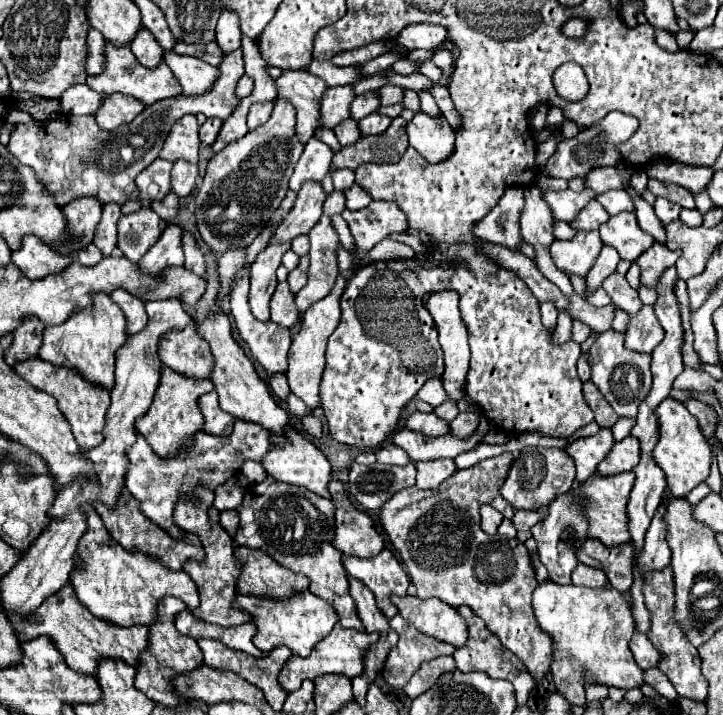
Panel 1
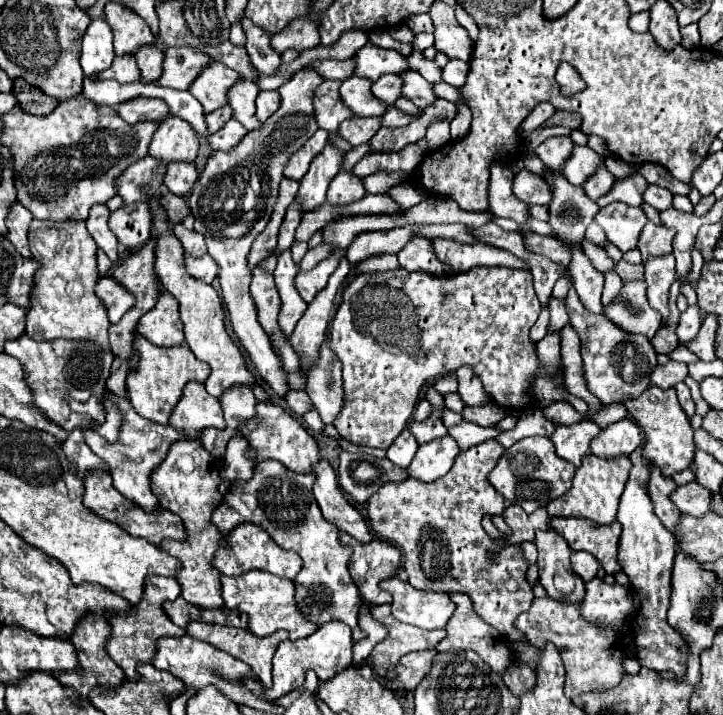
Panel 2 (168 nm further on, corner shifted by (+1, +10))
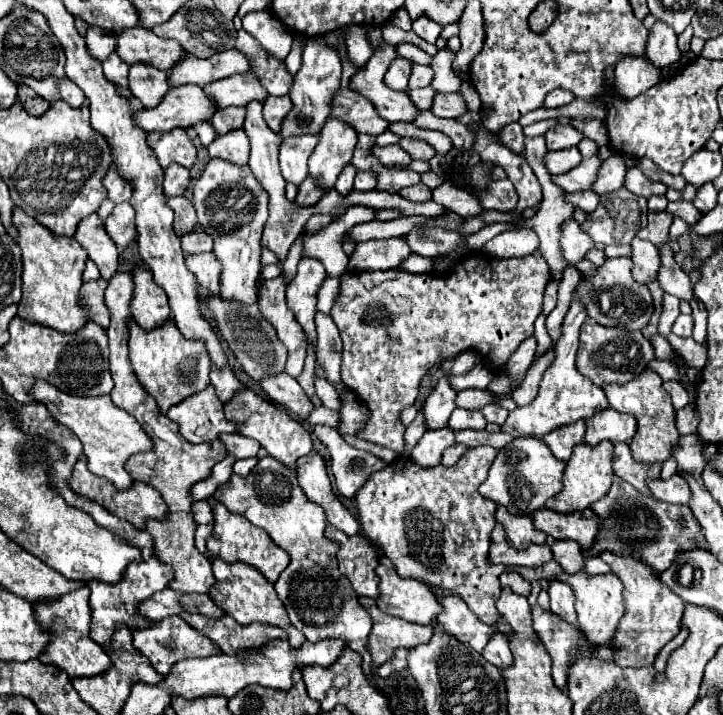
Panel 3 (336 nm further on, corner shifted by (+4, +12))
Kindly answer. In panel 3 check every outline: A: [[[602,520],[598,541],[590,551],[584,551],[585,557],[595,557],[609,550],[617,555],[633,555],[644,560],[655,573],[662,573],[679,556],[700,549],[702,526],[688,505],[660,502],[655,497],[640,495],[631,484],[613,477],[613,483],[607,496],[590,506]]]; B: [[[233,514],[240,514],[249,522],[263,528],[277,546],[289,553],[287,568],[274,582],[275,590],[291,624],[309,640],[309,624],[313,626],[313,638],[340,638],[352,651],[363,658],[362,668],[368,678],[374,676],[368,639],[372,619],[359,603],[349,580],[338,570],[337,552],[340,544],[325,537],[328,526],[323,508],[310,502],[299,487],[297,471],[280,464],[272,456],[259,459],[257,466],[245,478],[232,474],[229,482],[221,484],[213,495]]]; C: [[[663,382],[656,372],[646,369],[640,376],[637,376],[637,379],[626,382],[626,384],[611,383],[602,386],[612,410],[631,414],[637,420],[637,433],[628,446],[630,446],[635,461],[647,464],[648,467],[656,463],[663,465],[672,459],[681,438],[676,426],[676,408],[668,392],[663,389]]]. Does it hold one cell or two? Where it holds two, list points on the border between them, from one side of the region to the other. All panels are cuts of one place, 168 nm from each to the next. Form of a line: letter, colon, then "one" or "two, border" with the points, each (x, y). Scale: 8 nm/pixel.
A: one
B: one
C: one

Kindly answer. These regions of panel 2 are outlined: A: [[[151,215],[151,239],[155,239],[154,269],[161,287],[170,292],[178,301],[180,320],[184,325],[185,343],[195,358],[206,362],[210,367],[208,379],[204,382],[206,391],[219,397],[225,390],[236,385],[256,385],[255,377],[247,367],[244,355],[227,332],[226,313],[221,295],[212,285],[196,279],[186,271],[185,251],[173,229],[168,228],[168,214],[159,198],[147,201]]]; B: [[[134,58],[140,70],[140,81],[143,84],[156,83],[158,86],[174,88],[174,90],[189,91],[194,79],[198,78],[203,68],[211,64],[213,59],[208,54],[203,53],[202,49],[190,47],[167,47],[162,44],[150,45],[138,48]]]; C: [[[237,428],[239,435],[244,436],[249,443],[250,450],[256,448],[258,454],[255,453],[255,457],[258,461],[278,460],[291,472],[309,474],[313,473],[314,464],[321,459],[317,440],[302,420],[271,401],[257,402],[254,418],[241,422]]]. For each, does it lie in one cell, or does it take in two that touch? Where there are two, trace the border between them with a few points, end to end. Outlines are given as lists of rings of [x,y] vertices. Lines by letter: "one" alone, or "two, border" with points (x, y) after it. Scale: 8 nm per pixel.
A: one
B: two, border (164, 48), (162, 72), (156, 82)
C: one

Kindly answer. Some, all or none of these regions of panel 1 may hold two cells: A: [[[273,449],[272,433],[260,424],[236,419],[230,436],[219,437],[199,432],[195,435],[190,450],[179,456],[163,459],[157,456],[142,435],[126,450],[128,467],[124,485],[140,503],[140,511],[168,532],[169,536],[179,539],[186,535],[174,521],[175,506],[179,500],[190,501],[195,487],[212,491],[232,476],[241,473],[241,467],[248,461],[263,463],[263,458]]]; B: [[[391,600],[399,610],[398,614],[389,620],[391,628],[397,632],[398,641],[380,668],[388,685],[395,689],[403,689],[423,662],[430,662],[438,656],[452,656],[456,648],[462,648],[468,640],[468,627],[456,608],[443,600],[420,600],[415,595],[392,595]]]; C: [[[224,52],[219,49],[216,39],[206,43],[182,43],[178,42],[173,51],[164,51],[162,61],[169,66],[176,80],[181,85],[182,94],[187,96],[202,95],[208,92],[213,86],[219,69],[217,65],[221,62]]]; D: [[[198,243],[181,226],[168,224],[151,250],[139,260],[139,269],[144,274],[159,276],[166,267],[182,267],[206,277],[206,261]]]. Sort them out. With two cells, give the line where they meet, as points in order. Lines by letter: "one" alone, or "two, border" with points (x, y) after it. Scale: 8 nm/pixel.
A: one
B: two, border (398, 612), (424, 634), (441, 641), (447, 641), (456, 647)
C: two, border (173, 51), (193, 55), (216, 67)
D: two, border (184, 231), (181, 242), (183, 251), (182, 267)

